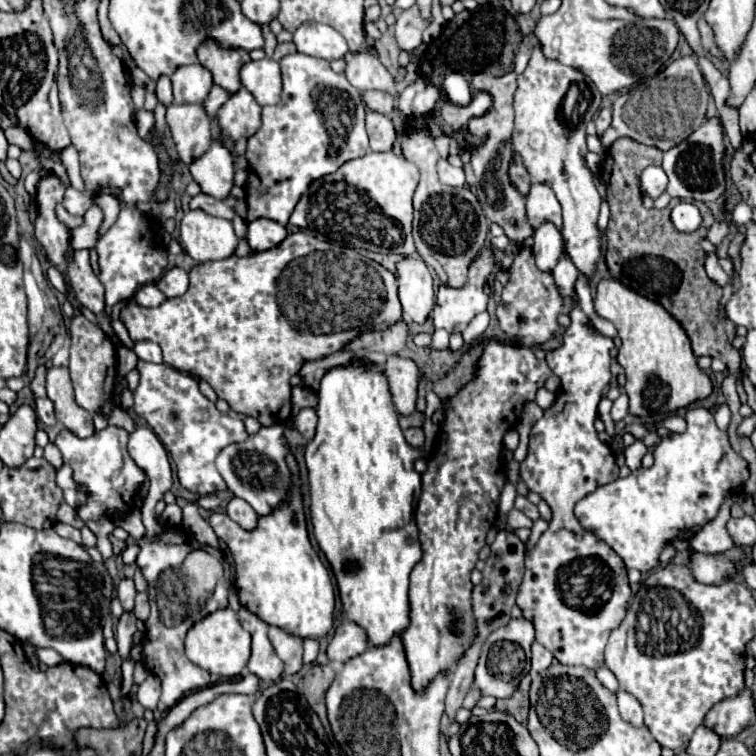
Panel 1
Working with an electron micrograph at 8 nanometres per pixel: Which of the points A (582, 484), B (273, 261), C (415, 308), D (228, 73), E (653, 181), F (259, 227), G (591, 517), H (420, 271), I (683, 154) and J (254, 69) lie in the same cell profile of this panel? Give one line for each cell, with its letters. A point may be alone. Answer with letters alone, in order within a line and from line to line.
A
B
C H
D
E
F
G
I
J

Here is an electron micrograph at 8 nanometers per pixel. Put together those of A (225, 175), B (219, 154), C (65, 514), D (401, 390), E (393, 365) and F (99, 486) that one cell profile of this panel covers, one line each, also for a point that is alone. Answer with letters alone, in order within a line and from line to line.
A B
C
D E
F

